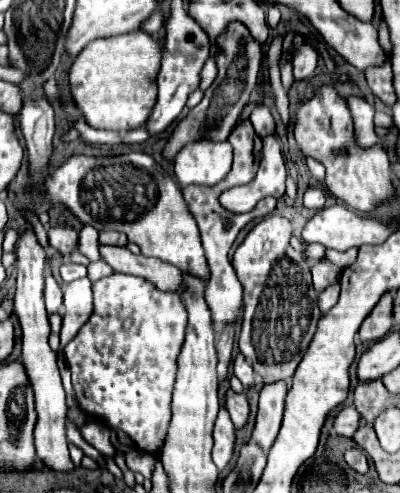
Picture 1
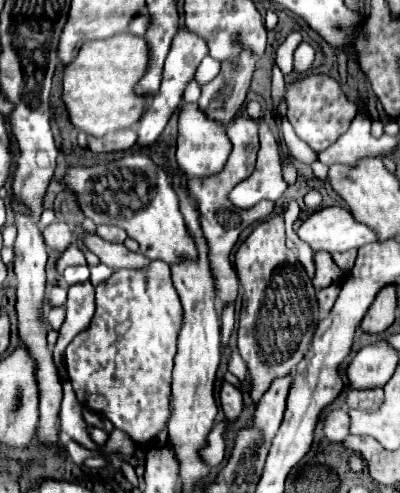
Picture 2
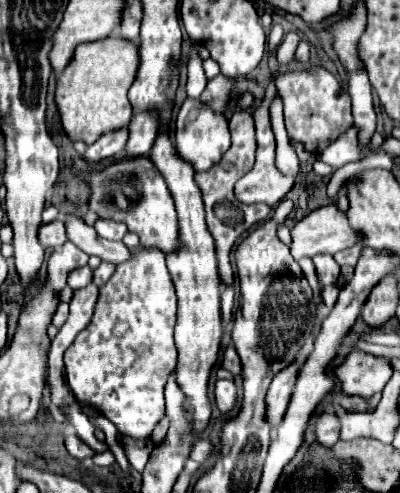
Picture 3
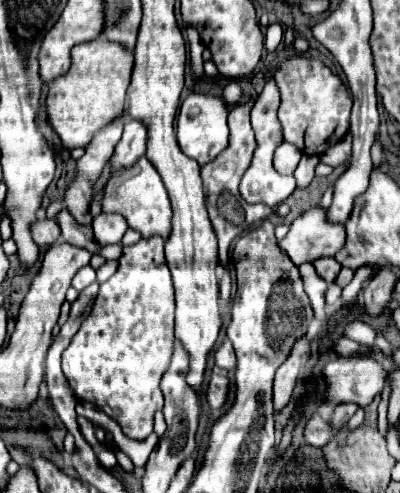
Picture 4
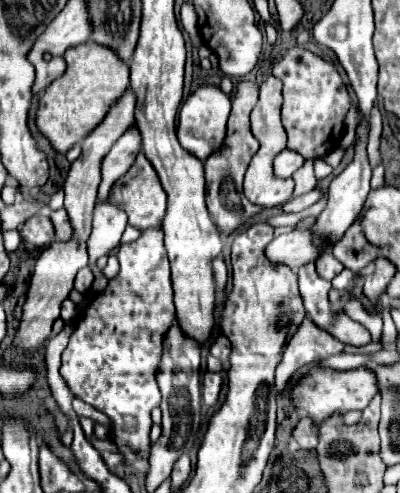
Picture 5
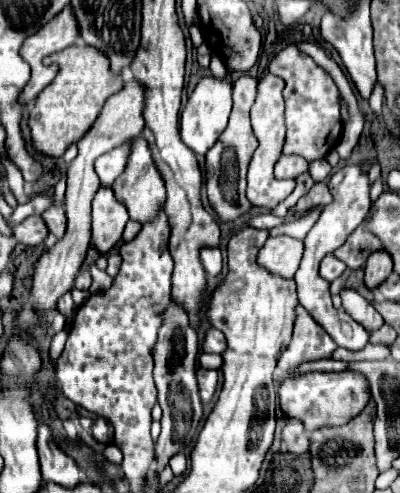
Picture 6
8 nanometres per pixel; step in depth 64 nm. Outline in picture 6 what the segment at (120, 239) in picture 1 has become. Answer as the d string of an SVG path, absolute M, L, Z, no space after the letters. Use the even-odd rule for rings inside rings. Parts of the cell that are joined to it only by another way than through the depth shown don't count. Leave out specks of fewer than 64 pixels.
M100 186L92 202L92 244L106 254L122 238L128 212L120 204L110 186ZM95 264L90 266L89 272L92 276L92 284L89 288L91 294L106 291L112 285L113 278L105 271L100 270Z

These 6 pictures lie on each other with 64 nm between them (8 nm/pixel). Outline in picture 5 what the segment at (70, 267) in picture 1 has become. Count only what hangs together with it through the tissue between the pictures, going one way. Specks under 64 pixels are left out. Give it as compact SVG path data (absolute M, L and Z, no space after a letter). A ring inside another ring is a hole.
M82 268L82 270L78 272L78 276L76 276L76 282L74 282L74 288L76 288L78 292L88 292L88 288L90 288L92 280L94 280L94 276L92 276L90 268Z

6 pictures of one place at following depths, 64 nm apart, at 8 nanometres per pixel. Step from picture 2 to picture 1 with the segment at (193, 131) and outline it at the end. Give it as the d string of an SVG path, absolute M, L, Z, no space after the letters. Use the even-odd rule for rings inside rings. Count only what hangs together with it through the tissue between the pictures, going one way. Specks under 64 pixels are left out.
M196 140L192 144L186 144L174 160L174 172L178 182L184 186L188 184L216 184L220 182L228 172L232 164L232 146L228 142L212 142L212 140Z

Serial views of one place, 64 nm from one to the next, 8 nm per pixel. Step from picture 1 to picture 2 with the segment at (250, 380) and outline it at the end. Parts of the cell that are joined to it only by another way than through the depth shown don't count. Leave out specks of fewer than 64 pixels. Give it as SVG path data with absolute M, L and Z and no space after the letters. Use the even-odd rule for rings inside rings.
M232 350L232 354L230 354L230 360L228 360L228 372L232 372L234 376L238 376L240 380L244 380L244 378L248 376L246 364L244 364L244 360L240 358L238 350Z

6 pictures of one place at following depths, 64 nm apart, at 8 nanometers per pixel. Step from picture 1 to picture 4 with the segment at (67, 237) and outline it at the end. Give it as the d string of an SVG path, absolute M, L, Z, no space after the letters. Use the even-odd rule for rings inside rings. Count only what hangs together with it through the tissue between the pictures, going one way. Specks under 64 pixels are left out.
M38 218L32 224L32 238L40 248L48 248L60 240L60 228L54 218Z

